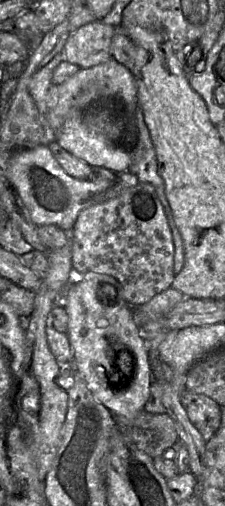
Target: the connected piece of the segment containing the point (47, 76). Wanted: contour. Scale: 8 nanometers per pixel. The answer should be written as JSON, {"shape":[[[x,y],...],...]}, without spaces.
{"shape":[[[61,53],[55,55],[32,75],[28,85],[28,91],[38,109],[40,124],[46,133],[48,143],[49,141],[55,141],[53,131],[47,121],[48,93],[53,85],[53,71],[62,60]]]}

